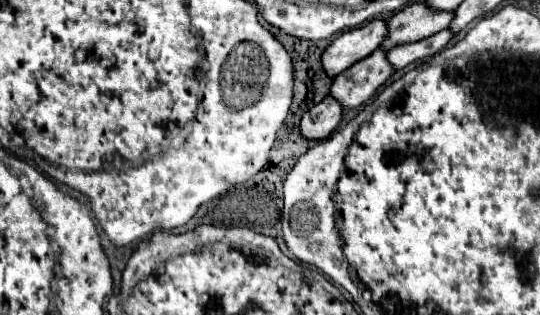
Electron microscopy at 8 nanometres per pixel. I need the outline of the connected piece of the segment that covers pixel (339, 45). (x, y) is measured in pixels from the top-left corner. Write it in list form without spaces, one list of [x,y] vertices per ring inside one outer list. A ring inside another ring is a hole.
[[[372,19],[358,29],[342,33],[322,53],[322,67],[326,75],[336,77],[338,73],[352,67],[356,61],[374,53],[380,47],[380,39],[384,39],[382,19]]]

